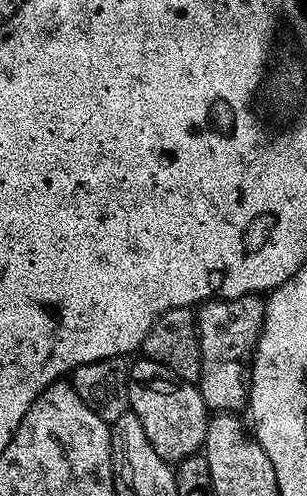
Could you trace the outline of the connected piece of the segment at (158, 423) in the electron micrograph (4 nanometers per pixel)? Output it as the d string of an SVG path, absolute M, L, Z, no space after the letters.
M144 356L138 359L129 368L129 410L139 416L147 432L147 440L151 440L151 448L155 448L165 462L182 462L204 447L211 411L194 383L175 376L163 368L163 364Z

